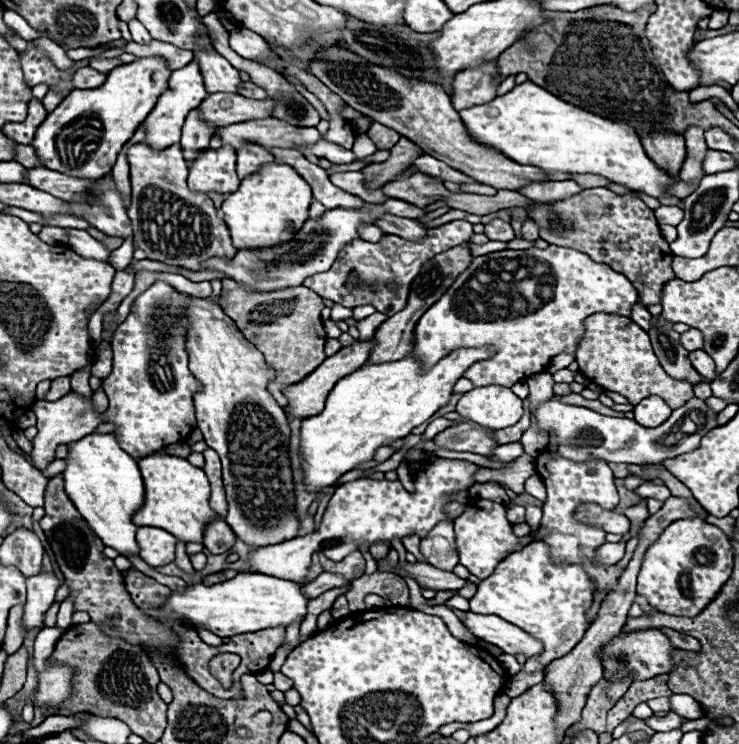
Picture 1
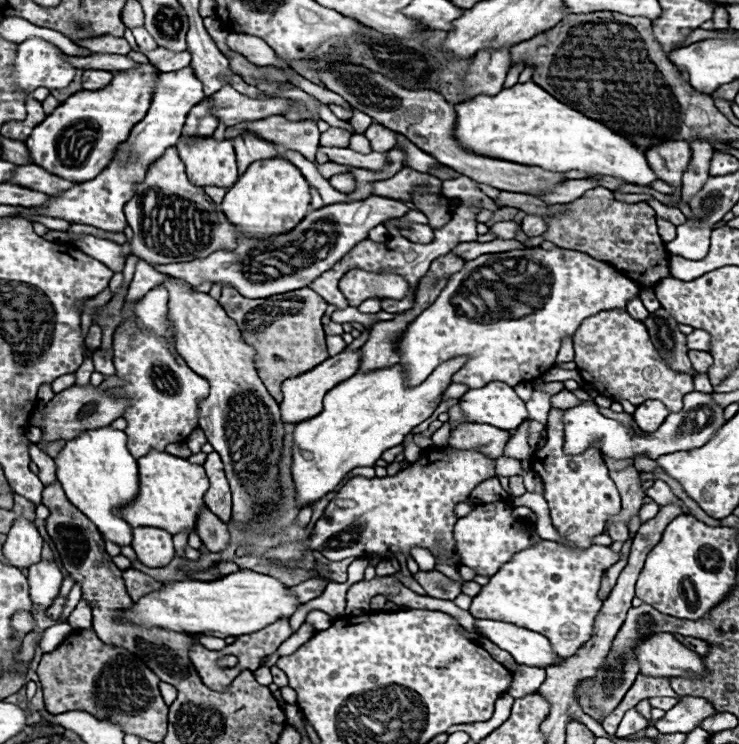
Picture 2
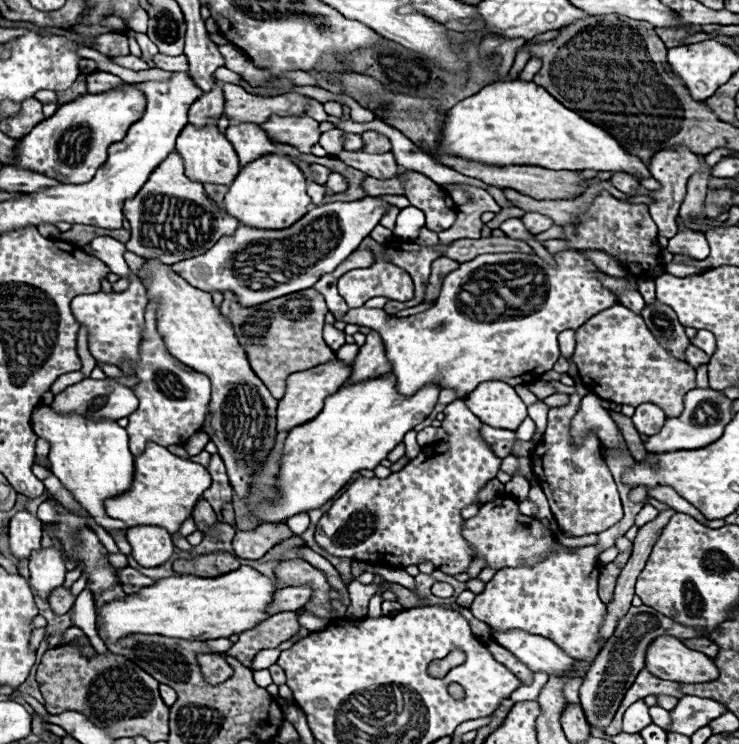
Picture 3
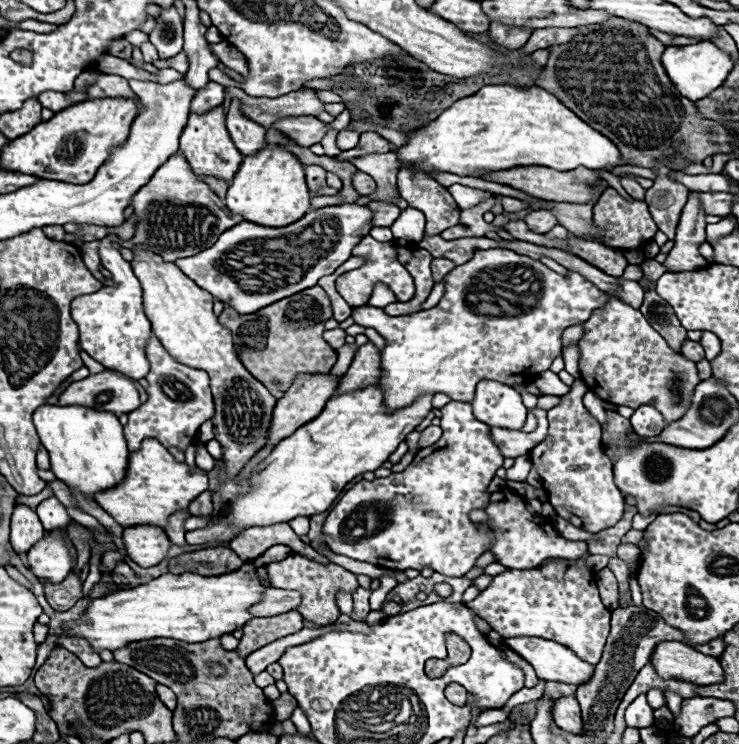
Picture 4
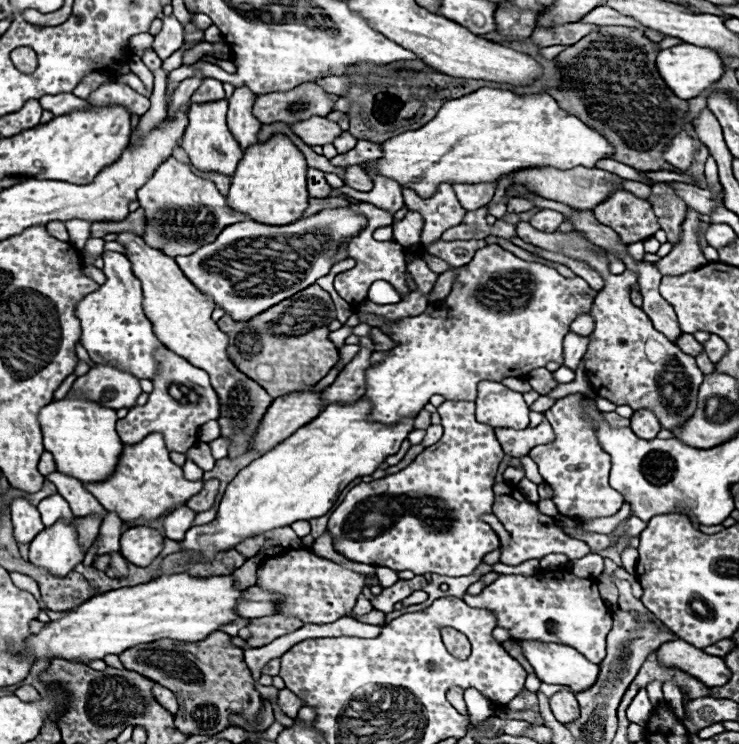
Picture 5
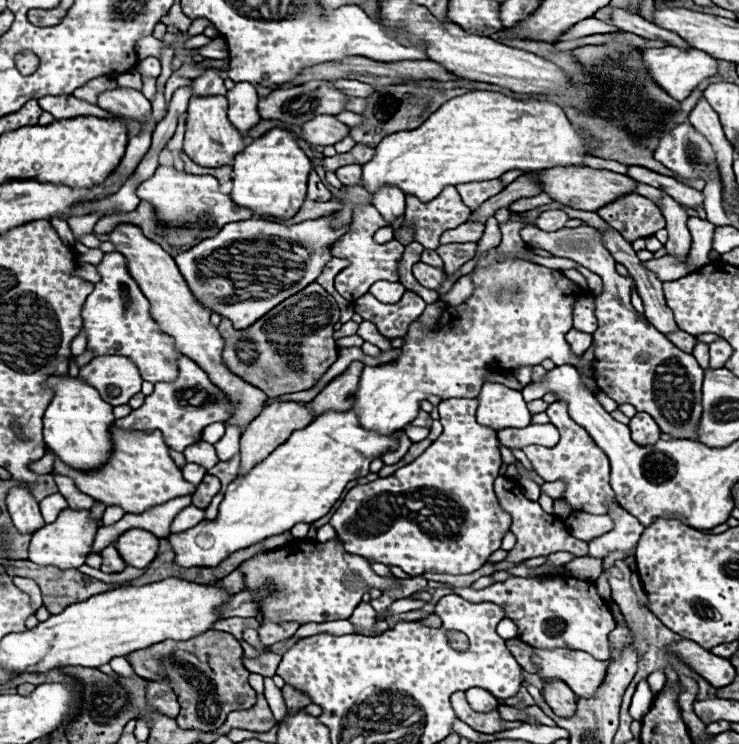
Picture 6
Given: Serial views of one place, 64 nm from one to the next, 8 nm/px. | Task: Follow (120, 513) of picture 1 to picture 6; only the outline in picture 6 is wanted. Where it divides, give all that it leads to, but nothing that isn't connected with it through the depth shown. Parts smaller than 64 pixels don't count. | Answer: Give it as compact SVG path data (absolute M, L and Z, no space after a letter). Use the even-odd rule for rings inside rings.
M68 374L50 376L44 388L52 390L52 400L44 412L44 442L64 464L78 470L100 468L110 454L110 424L114 422L112 406L104 402L96 388L82 382L80 378L70 378Z

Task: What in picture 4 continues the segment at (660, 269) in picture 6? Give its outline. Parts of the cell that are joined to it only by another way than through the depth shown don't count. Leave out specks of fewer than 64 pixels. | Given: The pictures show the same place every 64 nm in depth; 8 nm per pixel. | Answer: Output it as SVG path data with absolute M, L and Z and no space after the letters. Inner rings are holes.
M690 196L676 230L674 248L670 250L664 268L668 272L686 272L686 270L700 270L706 266L706 258L700 256L698 246L706 240L706 214L700 210L696 196Z

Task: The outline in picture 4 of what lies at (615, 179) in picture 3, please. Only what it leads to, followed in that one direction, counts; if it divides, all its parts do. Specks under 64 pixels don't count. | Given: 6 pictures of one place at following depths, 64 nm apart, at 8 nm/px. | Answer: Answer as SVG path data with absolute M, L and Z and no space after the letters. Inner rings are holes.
M620 178L620 184L622 184L622 188L624 188L632 198L636 198L636 200L644 200L646 190L644 190L636 180L632 180L632 178Z

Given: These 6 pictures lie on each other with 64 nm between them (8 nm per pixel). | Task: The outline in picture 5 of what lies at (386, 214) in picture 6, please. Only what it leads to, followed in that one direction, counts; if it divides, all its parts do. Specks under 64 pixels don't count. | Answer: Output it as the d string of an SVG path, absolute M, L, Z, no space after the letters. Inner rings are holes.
M376 178L374 180L374 196L356 196L356 200L366 200L386 212L398 212L404 206L402 198L402 186L398 182L392 182L390 178Z

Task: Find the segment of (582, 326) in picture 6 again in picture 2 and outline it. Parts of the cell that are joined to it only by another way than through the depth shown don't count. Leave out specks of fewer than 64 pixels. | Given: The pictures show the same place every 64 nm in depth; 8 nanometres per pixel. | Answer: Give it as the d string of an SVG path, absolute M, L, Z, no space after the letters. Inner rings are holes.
M564 338L562 340L562 346L560 346L560 352L558 352L558 358L556 362L572 362L574 360L574 348L572 348L572 338Z

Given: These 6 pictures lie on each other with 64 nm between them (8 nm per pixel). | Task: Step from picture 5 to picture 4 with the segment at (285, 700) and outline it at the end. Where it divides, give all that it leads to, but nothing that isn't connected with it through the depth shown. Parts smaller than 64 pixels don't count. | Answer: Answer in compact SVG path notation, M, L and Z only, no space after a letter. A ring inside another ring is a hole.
M282 694L278 700L274 700L272 702L272 708L274 708L274 716L276 716L276 720L278 722L282 722L282 720L288 720L290 716L292 716L292 712L294 712L294 708L298 706L298 702L296 702L296 698L292 696L292 694Z

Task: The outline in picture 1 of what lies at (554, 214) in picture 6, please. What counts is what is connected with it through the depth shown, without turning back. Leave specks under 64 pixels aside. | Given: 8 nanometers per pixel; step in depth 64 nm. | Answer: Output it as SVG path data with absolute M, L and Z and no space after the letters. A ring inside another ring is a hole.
M528 218L528 220L522 224L522 238L524 238L524 240L536 240L538 234L540 234L540 226L538 226L534 220Z

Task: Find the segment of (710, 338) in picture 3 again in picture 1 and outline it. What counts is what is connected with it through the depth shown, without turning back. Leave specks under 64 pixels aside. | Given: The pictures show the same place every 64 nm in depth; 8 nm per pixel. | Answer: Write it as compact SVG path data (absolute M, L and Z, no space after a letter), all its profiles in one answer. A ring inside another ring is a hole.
M690 328L688 332L682 334L682 346L692 352L692 350L702 350L704 348L704 334L696 328Z

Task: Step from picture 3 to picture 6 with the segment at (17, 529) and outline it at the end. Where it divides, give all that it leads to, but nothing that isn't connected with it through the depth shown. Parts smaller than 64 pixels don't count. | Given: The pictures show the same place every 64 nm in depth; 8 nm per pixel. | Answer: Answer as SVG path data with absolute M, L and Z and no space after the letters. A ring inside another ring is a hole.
M18 484L18 486L10 488L10 492L6 496L6 504L8 504L8 512L14 520L14 526L20 532L36 532L40 526L44 526L38 502L34 500L28 486Z

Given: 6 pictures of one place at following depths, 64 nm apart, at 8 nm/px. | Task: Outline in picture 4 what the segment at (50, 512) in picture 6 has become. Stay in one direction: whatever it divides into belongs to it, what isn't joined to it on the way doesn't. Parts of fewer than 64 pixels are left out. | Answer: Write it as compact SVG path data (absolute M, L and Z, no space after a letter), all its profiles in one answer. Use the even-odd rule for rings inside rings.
M50 496L44 502L40 502L36 512L38 512L38 516L40 516L40 520L42 520L46 530L64 528L72 520L68 510L66 510L66 506L56 496Z

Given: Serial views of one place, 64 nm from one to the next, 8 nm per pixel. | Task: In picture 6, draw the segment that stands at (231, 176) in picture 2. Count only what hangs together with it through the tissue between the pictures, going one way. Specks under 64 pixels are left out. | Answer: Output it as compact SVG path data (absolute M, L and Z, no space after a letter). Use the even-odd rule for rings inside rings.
M192 96L188 102L184 152L200 166L216 168L230 164L232 158L244 148L242 134L228 120L228 100L226 96Z

